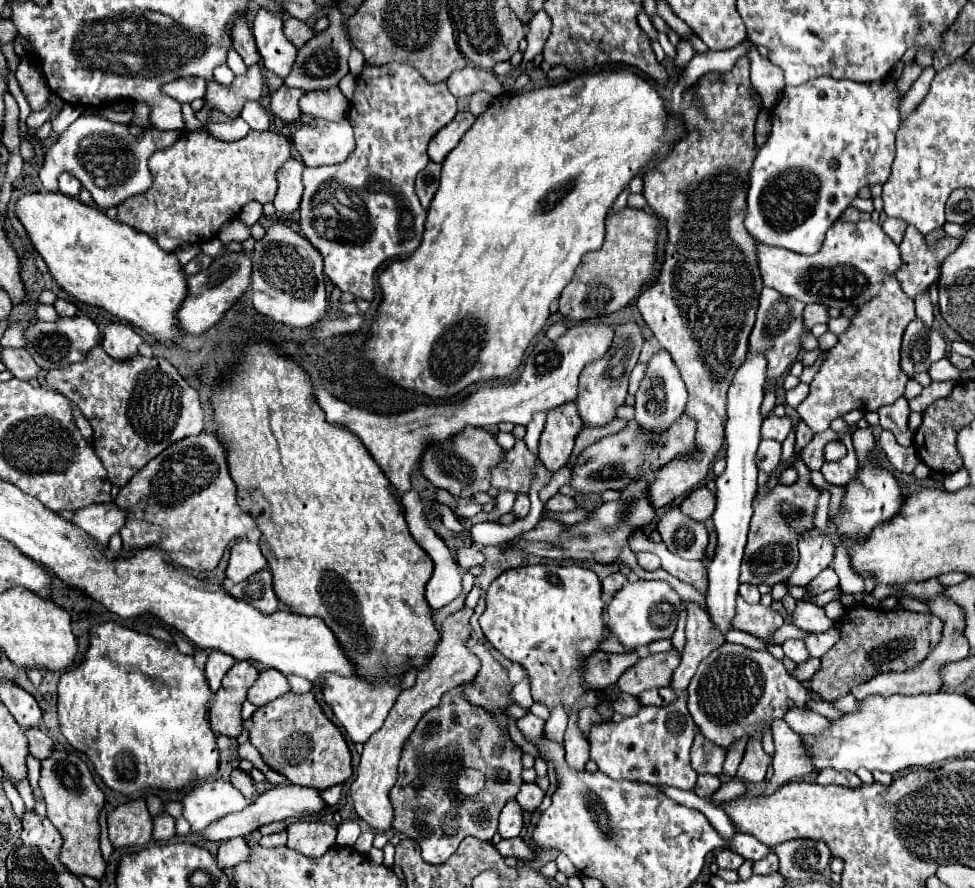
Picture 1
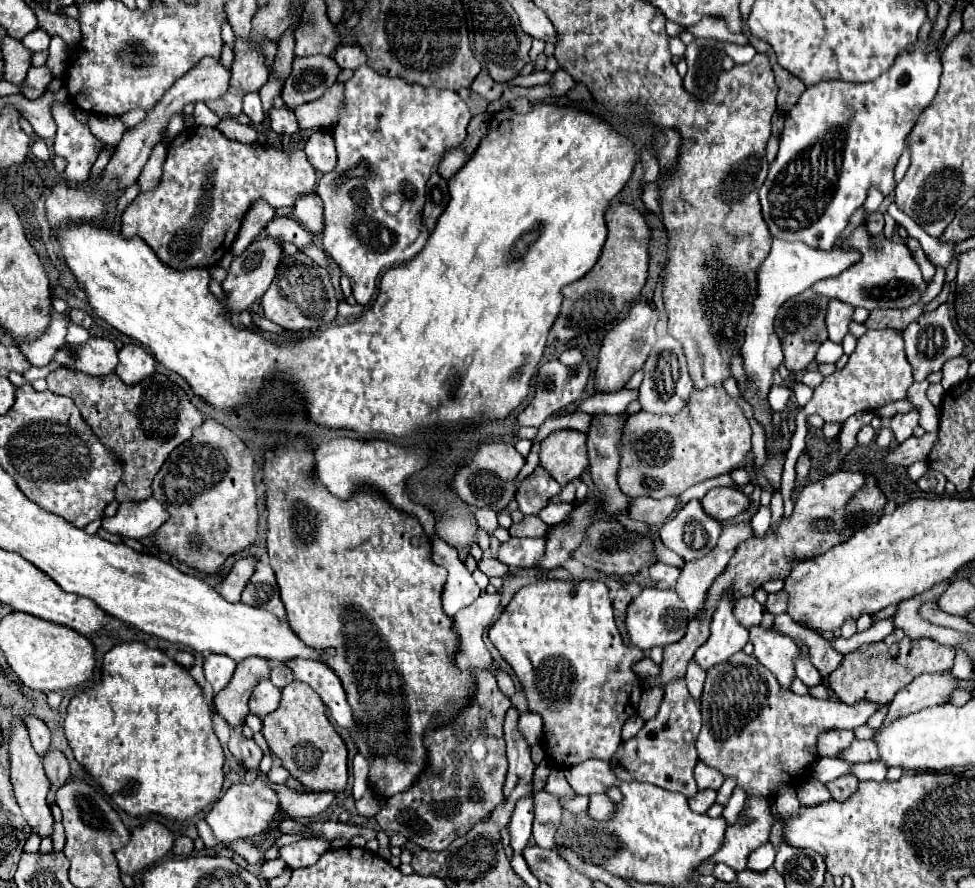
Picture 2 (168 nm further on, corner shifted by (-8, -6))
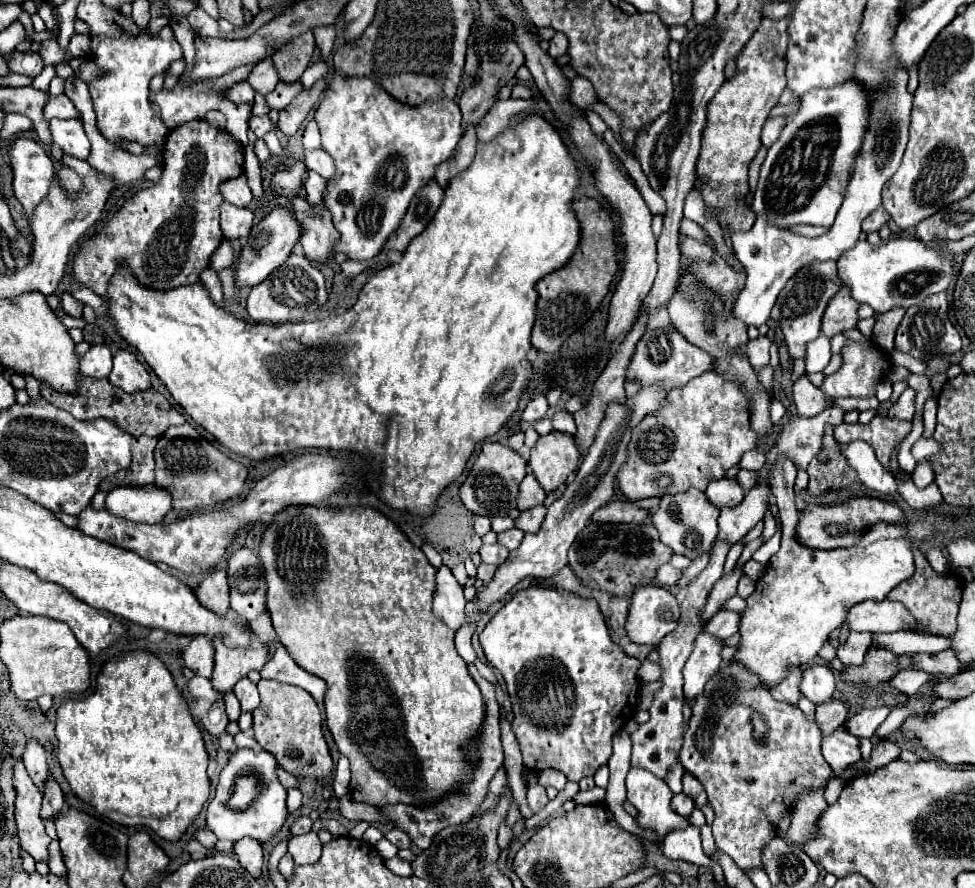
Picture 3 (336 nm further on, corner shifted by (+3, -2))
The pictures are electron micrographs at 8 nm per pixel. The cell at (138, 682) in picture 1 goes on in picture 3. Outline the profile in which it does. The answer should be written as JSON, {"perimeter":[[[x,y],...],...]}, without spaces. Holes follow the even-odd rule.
{"perimeter":[[[127,651],[119,657],[113,657],[109,659],[103,669],[99,671],[97,675],[97,687],[95,687],[95,693],[89,693],[87,697],[83,699],[67,699],[59,709],[57,709],[57,727],[55,727],[55,733],[57,733],[57,741],[59,741],[59,749],[57,749],[57,759],[61,763],[61,769],[63,769],[63,775],[67,777],[71,789],[77,793],[77,797],[81,797],[83,801],[91,803],[97,813],[109,817],[111,821],[119,823],[119,825],[125,825],[125,827],[149,827],[153,829],[159,837],[167,839],[167,841],[175,841],[179,839],[185,829],[193,823],[193,819],[201,813],[205,801],[209,799],[209,793],[211,793],[211,783],[209,783],[209,777],[207,777],[207,749],[205,749],[205,741],[203,741],[203,735],[199,731],[199,727],[195,725],[193,717],[189,715],[189,707],[187,707],[187,701],[183,699],[183,695],[179,693],[179,689],[175,687],[175,681],[171,677],[171,673],[167,671],[167,667],[163,665],[163,661],[155,655],[151,655],[149,651]]]}

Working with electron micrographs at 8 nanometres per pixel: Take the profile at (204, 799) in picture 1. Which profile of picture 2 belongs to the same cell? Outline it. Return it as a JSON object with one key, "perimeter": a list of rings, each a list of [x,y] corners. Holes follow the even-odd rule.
{"perimeter":[[[256,777],[256,781],[250,785],[246,785],[246,783],[232,785],[224,793],[224,797],[218,803],[214,803],[214,807],[206,815],[206,823],[210,825],[210,829],[218,841],[228,843],[234,839],[250,839],[254,835],[268,831],[274,825],[274,821],[278,817],[278,809],[280,809],[280,801],[278,801],[276,791],[262,777]]]}

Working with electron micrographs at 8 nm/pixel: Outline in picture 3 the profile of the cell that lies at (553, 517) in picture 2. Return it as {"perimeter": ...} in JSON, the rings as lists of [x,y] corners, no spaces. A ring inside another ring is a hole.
{"perimeter":[[[537,505],[537,507],[525,509],[515,519],[515,527],[521,529],[521,531],[525,531],[525,533],[535,533],[541,527],[541,523],[543,523],[545,513],[547,513],[547,507],[545,505]]]}

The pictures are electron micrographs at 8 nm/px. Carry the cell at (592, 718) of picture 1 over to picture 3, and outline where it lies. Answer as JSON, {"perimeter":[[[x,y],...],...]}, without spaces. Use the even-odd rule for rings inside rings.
{"perimeter":[[[529,587],[517,591],[499,609],[479,635],[479,643],[487,661],[505,677],[513,703],[513,733],[521,745],[525,767],[559,769],[569,781],[581,781],[609,761],[613,733],[623,729],[637,711],[639,681],[635,677],[641,661],[629,657],[617,643],[611,641],[605,619],[595,599],[549,589]]]}

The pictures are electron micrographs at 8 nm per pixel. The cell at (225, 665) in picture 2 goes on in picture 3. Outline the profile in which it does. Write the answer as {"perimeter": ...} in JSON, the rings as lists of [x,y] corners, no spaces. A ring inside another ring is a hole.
{"perimeter":[[[193,639],[185,649],[183,649],[183,659],[185,665],[195,673],[205,679],[211,679],[213,675],[213,645],[207,639]]]}

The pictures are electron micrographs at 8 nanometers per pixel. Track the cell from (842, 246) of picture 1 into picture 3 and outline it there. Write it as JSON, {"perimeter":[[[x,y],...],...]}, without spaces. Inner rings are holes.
{"perimeter":[[[897,237],[879,245],[859,241],[837,261],[837,279],[841,287],[849,287],[857,303],[867,303],[875,311],[919,305],[925,297],[945,291],[953,279],[953,259],[939,255],[939,243],[925,245],[913,237]]]}

